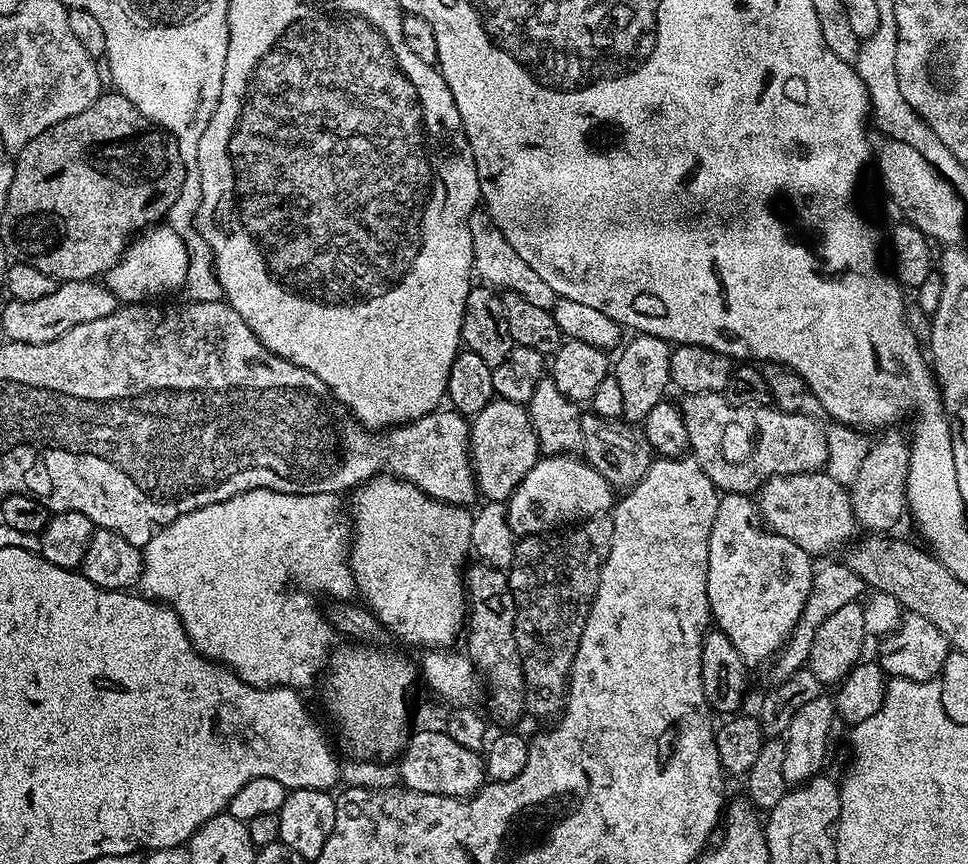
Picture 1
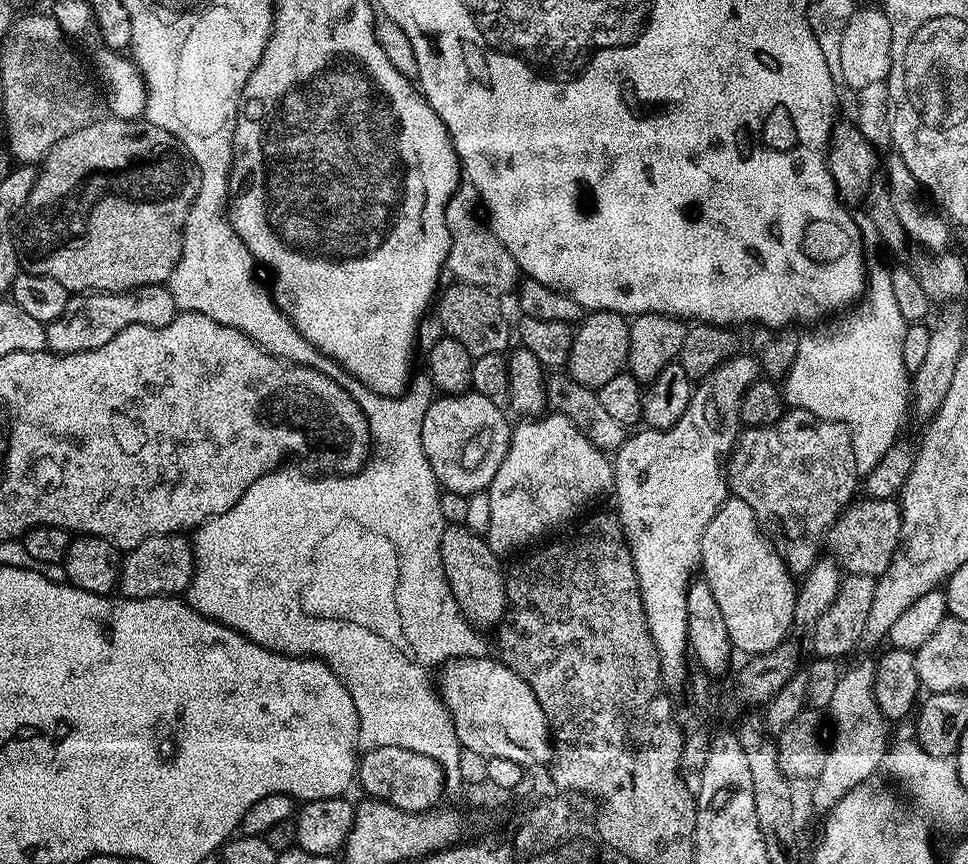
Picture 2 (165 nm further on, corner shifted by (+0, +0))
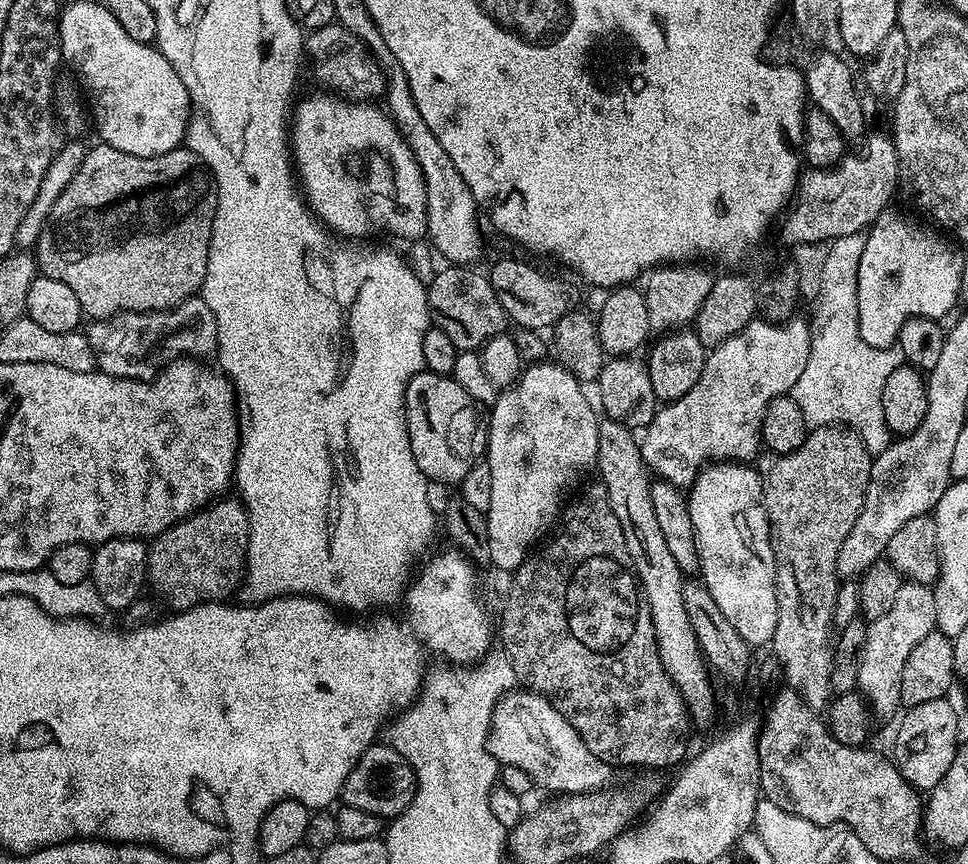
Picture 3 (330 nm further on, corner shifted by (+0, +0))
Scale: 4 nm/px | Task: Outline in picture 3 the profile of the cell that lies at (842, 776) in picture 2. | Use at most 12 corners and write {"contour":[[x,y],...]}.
{"contour":[[901,583],[867,625],[856,686],[877,717],[901,711],[910,650],[936,628],[934,591]]}

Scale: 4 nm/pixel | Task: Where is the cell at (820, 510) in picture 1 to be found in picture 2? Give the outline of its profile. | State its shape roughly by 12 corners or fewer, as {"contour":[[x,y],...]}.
{"contour":[[857,499],[826,537],[848,574],[879,577],[902,539],[895,499]]}

